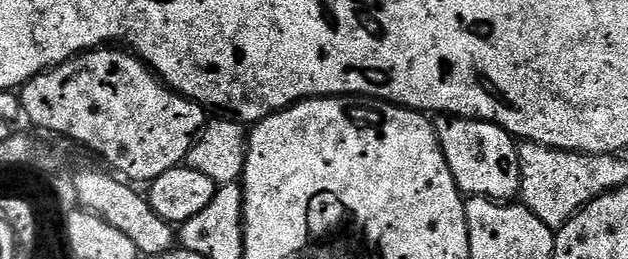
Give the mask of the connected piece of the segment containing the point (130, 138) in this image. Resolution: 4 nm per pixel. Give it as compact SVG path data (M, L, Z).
M98 48L54 66L20 87L21 109L41 130L62 134L81 146L101 154L110 171L133 184L154 182L163 172L182 165L193 141L205 128L206 107L170 90L136 54L125 48Z

